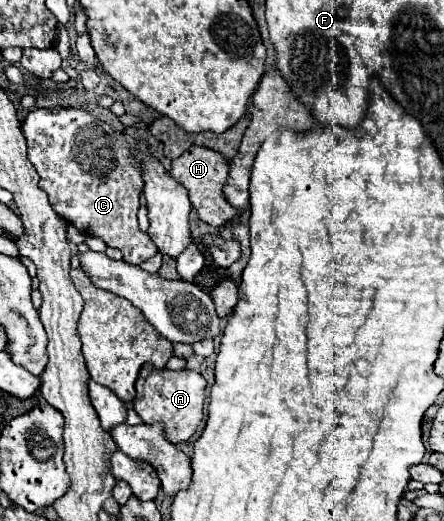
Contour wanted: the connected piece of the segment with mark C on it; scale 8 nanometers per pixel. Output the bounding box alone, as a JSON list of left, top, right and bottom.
[22,108,158,264]

